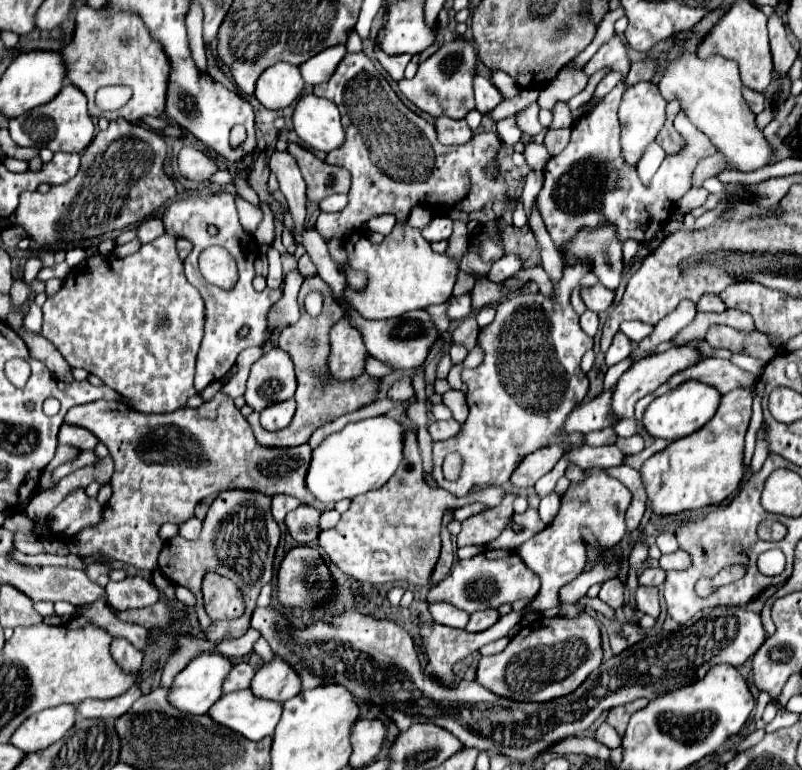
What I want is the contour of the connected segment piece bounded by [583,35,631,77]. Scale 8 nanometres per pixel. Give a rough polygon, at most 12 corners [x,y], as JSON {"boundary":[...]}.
{"boundary":[[617,35],[583,67],[587,77],[601,69],[627,77],[631,61]]}

